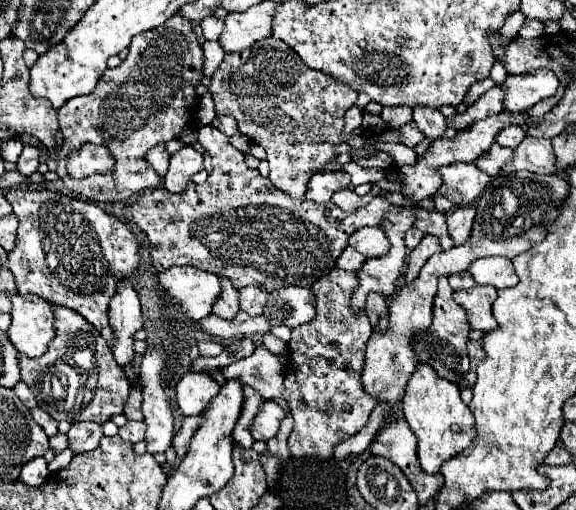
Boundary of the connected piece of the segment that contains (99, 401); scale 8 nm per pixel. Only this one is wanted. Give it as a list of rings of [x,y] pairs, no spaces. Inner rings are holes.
[[[51,303],[53,315],[55,315],[55,339],[49,345],[49,353],[41,355],[41,359],[31,359],[27,355],[21,355],[21,379],[29,385],[33,391],[39,407],[47,411],[57,421],[69,421],[69,423],[81,423],[81,421],[95,421],[103,425],[113,415],[123,413],[123,407],[129,397],[129,381],[125,373],[115,363],[111,349],[107,347],[105,339],[83,319],[77,311],[71,311],[69,307],[57,307]],[[89,341],[87,347],[87,369],[73,365],[67,359],[73,359],[73,343]],[[61,375],[71,375],[71,385],[63,385]]]

